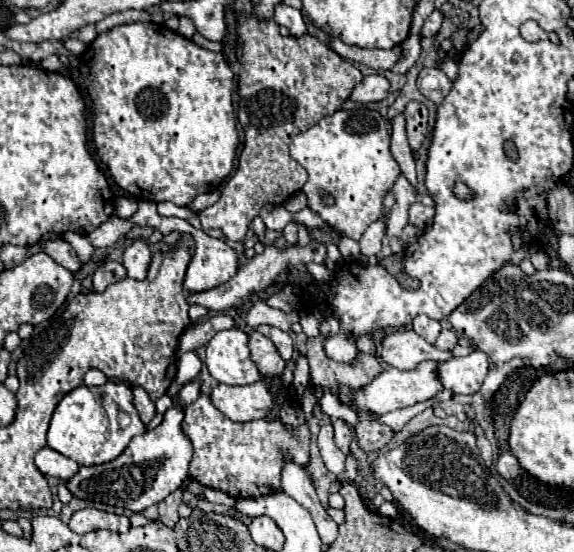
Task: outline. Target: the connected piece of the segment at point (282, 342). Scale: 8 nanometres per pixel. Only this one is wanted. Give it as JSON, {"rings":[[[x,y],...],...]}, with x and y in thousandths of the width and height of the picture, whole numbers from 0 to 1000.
{"rings":[[[449,591],[446,598],[453,605],[460,605],[460,609],[467,609],[477,620],[477,627],[484,630],[491,652],[498,652],[498,656],[509,652],[509,645],[512,645],[512,620],[509,620],[509,609],[505,605],[491,601],[484,594],[474,594],[474,591]]]}

